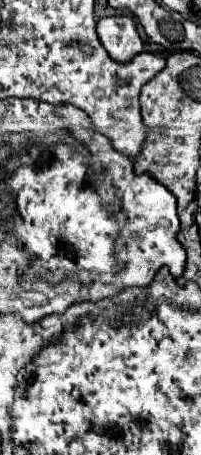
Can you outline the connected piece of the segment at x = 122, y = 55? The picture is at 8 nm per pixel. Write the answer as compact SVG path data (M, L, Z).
M103 17L97 19L97 35L109 57L117 63L129 63L143 51L143 41L131 17Z

